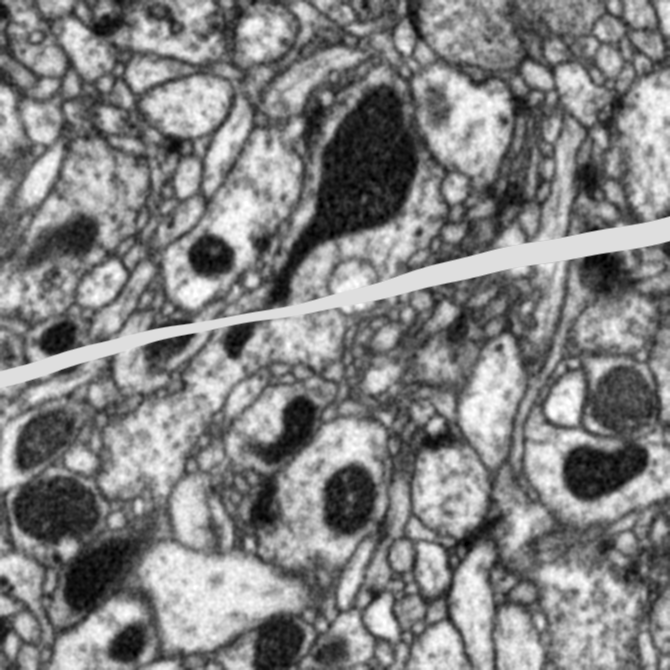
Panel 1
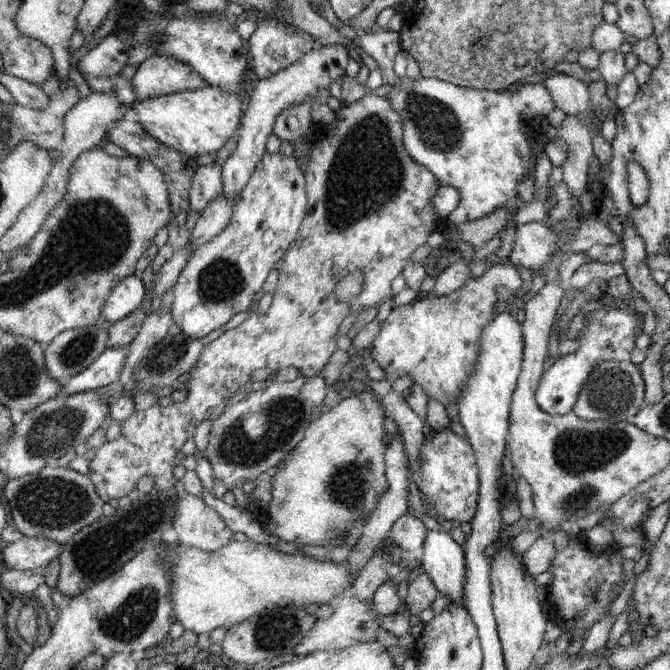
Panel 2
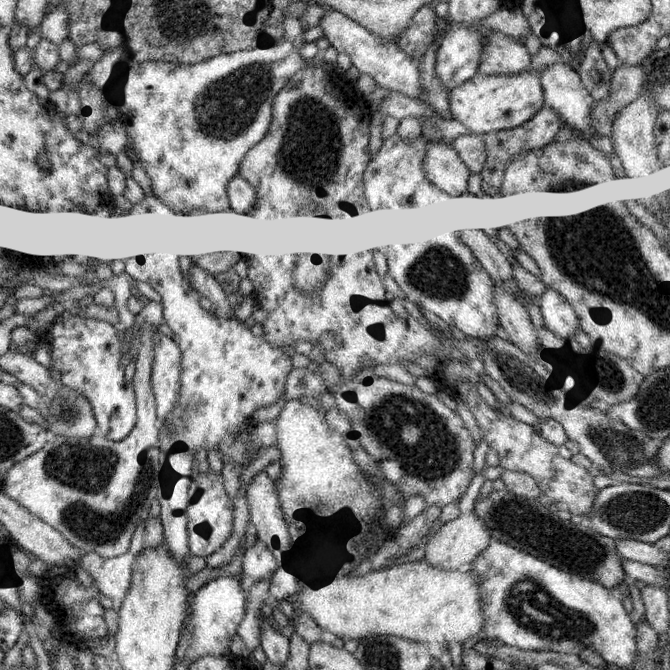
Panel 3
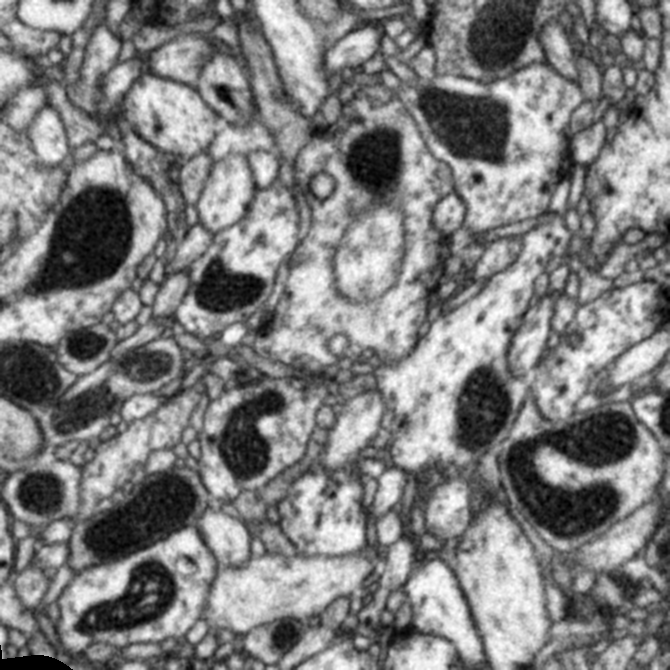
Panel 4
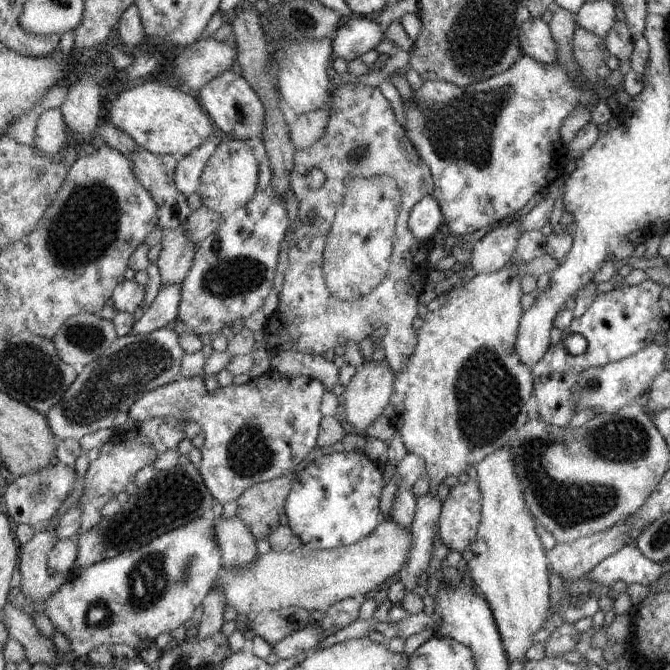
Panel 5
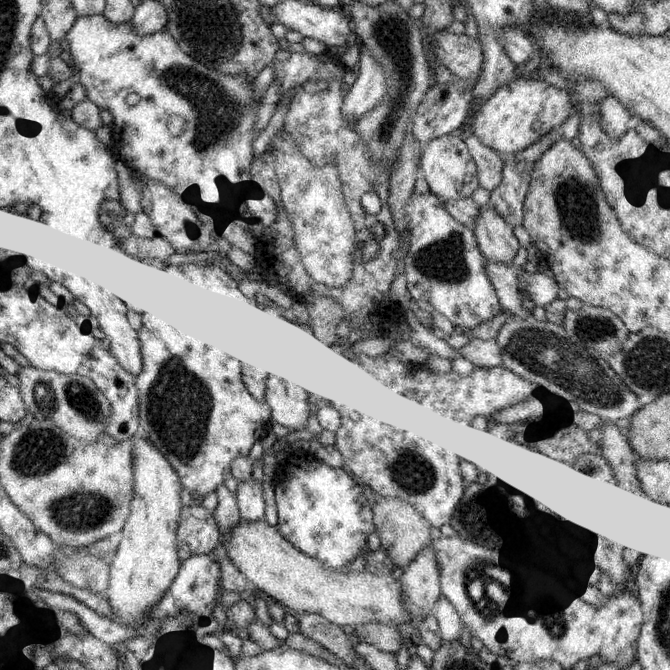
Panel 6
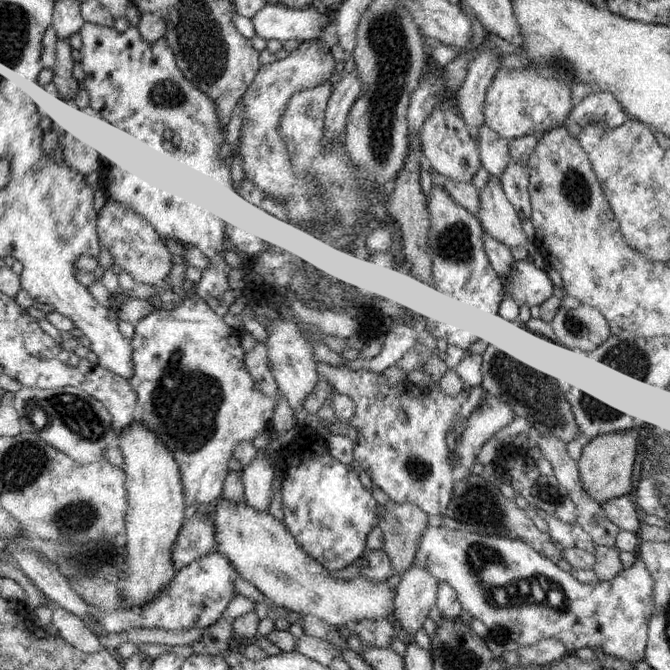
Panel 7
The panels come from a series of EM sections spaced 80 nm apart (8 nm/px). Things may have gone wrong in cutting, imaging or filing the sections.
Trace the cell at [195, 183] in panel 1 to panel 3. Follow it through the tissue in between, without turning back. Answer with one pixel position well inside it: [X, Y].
[470, 148]

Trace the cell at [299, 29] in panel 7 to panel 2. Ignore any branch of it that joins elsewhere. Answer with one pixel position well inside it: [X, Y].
[318, 69]

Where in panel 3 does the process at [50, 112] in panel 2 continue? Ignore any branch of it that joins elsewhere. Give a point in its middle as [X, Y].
[593, 72]

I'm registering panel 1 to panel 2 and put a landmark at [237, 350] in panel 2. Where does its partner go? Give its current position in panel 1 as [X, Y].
[243, 340]

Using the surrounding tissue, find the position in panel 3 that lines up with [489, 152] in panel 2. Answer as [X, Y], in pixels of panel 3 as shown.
[184, 135]

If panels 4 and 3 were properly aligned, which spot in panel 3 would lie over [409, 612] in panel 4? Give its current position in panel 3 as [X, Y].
[232, 643]

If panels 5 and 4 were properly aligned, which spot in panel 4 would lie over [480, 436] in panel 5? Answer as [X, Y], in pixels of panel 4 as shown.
[472, 448]

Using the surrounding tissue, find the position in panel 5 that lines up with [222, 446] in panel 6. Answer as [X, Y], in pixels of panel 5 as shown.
[439, 435]

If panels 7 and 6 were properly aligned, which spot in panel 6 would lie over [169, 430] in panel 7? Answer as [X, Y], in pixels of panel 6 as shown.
[165, 431]

